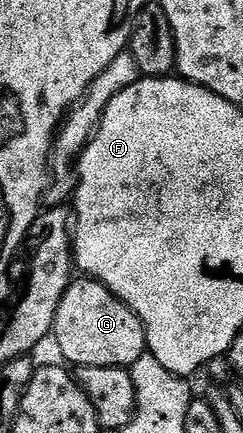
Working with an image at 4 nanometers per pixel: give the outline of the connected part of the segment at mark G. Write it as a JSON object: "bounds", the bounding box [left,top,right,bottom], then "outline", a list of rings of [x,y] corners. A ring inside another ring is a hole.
{"bounds":[53,278,147,369],"outline":[[[90,278],[72,279],[65,290],[61,306],[57,306],[53,340],[59,343],[59,352],[68,360],[66,363],[79,368],[117,366],[130,369],[131,364],[147,352],[147,335],[137,314],[99,280]]]}

